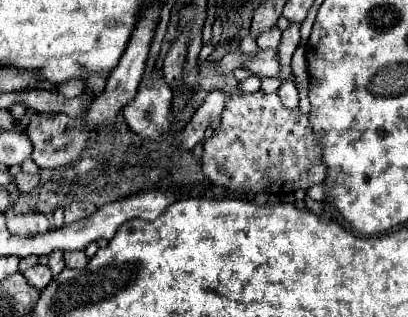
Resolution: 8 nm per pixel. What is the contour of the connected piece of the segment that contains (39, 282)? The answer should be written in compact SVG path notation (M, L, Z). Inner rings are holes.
M34 265L28 271L24 271L24 277L28 279L28 283L32 283L34 287L44 289L50 281L52 281L52 273L46 265Z

